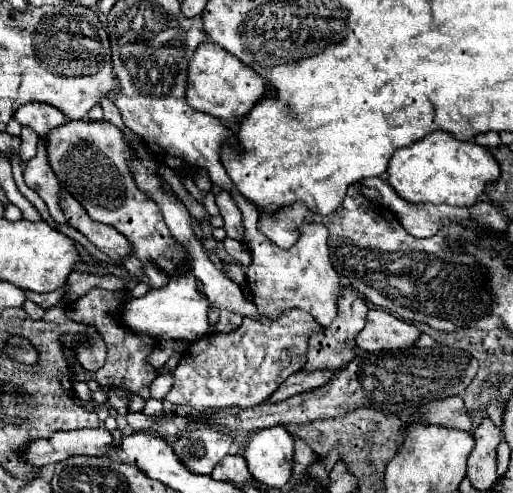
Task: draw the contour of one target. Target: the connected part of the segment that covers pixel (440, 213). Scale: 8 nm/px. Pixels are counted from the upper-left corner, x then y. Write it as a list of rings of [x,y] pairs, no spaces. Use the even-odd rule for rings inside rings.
[[[366,178],[366,180],[362,180],[362,186],[380,190],[382,205],[398,218],[400,224],[412,236],[418,236],[418,238],[428,238],[428,236],[436,234],[448,222],[462,224],[470,218],[472,208],[466,208],[466,206],[464,208],[454,208],[454,206],[448,206],[448,204],[440,204],[440,206],[408,204],[382,178]]]

